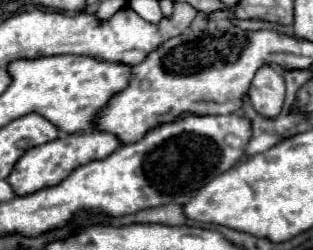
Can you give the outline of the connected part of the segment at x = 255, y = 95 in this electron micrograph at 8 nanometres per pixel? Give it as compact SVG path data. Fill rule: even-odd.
M264 64L256 72L252 84L250 84L250 102L254 110L262 116L274 118L282 112L284 104L284 78L282 70L274 64Z

